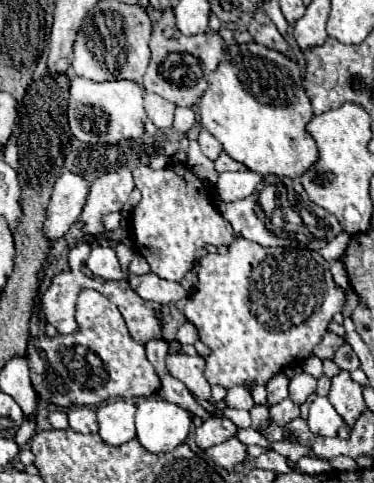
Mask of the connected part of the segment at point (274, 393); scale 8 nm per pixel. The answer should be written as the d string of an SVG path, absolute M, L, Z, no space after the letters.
M279 372L275 378L271 378L271 382L267 384L267 392L269 392L269 406L281 402L287 398L287 386L289 386L289 376L285 376L283 372Z

